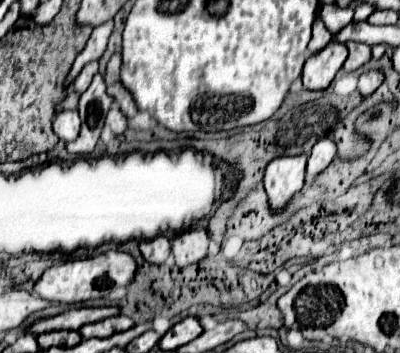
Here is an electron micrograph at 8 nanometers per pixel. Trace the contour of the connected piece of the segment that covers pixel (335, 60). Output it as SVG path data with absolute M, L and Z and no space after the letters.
M328 44L318 54L310 56L304 64L302 82L308 90L324 90L330 86L336 72L342 68L348 56L348 48L342 44Z

